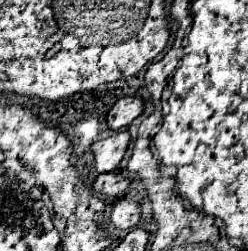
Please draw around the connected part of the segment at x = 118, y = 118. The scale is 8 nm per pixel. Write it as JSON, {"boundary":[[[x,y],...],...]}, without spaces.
{"boundary":[[[134,96],[118,98],[116,104],[110,108],[110,112],[106,116],[108,128],[110,130],[120,130],[120,128],[130,126],[130,122],[142,112],[142,108],[144,108],[144,104],[142,104],[140,98],[134,98]]]}

